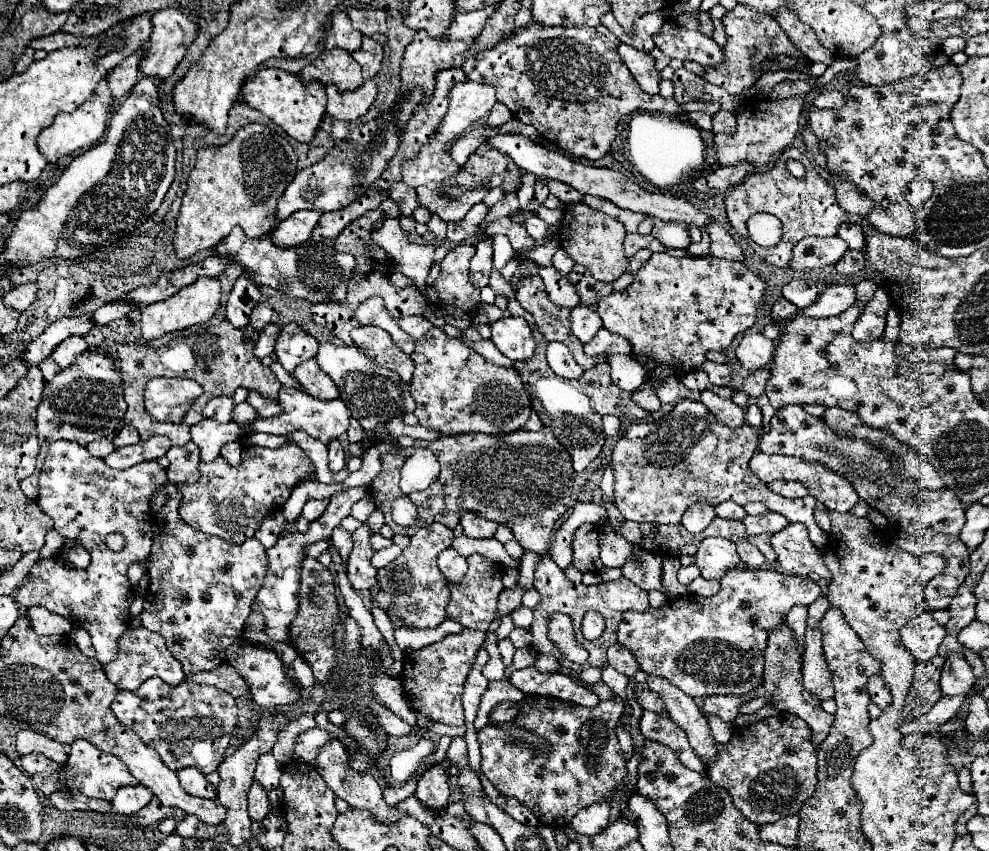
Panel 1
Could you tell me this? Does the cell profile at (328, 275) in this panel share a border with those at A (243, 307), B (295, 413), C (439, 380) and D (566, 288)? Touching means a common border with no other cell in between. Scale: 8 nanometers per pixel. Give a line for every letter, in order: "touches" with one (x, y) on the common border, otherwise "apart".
A: touches (252, 277)
B: apart
C: apart
D: apart

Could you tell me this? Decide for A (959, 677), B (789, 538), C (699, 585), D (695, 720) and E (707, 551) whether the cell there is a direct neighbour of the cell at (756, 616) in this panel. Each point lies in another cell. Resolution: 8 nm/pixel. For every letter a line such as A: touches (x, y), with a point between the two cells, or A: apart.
A: apart
B: touches (795, 575)
C: touches (706, 597)
D: touches (672, 684)
E: touches (729, 570)

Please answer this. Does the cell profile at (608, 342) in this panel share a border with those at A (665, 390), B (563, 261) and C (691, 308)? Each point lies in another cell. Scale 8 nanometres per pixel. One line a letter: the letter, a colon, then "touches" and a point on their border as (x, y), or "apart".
A: apart
B: apart
C: touches (619, 336)

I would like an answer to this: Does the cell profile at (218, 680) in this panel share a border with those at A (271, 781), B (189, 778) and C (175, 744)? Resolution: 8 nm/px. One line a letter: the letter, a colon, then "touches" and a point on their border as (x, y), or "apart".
A: apart
B: apart
C: touches (214, 686)

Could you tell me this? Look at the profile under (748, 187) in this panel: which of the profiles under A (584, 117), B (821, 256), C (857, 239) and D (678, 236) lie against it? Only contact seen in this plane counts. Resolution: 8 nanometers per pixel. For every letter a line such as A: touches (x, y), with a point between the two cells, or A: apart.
A: apart
B: touches (806, 237)
C: touches (848, 222)
D: apart

